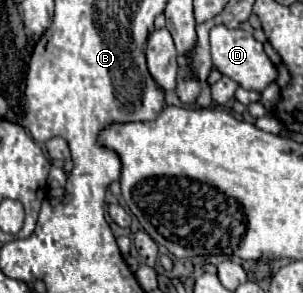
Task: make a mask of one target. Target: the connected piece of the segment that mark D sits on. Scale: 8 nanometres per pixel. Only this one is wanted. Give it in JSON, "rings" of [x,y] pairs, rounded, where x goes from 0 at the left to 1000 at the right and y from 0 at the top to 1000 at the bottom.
{"rings":[[[710,85],[690,106],[696,140],[696,188],[703,188],[703,229],[729,249],[782,276],[795,297],[828,311],[868,311],[894,276],[914,263],[914,235],[888,208],[888,195],[868,174],[868,154],[835,133],[822,106],[802,99],[756,99],[743,85]]]}

